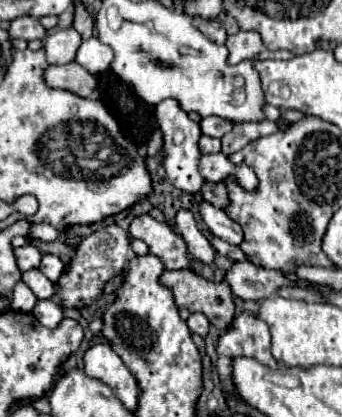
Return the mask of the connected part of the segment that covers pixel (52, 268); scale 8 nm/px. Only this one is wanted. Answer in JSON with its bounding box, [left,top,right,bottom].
[38,255,64,281]

